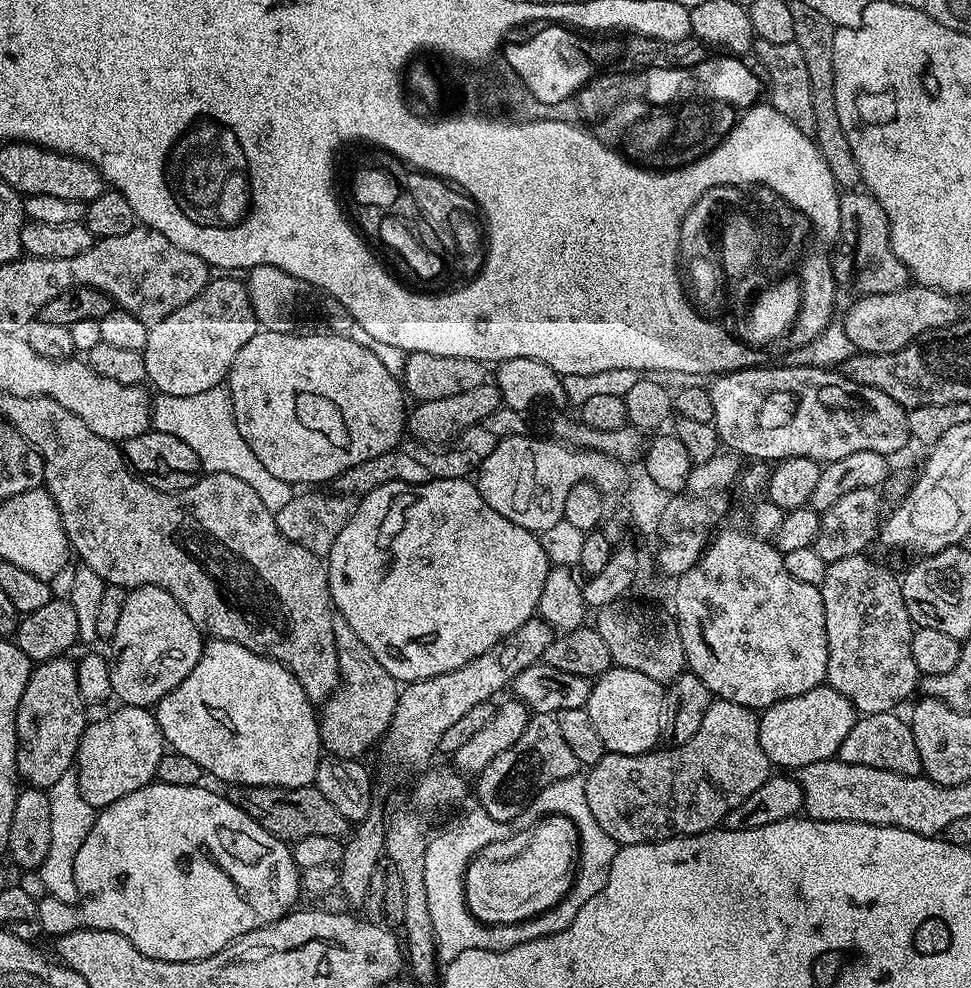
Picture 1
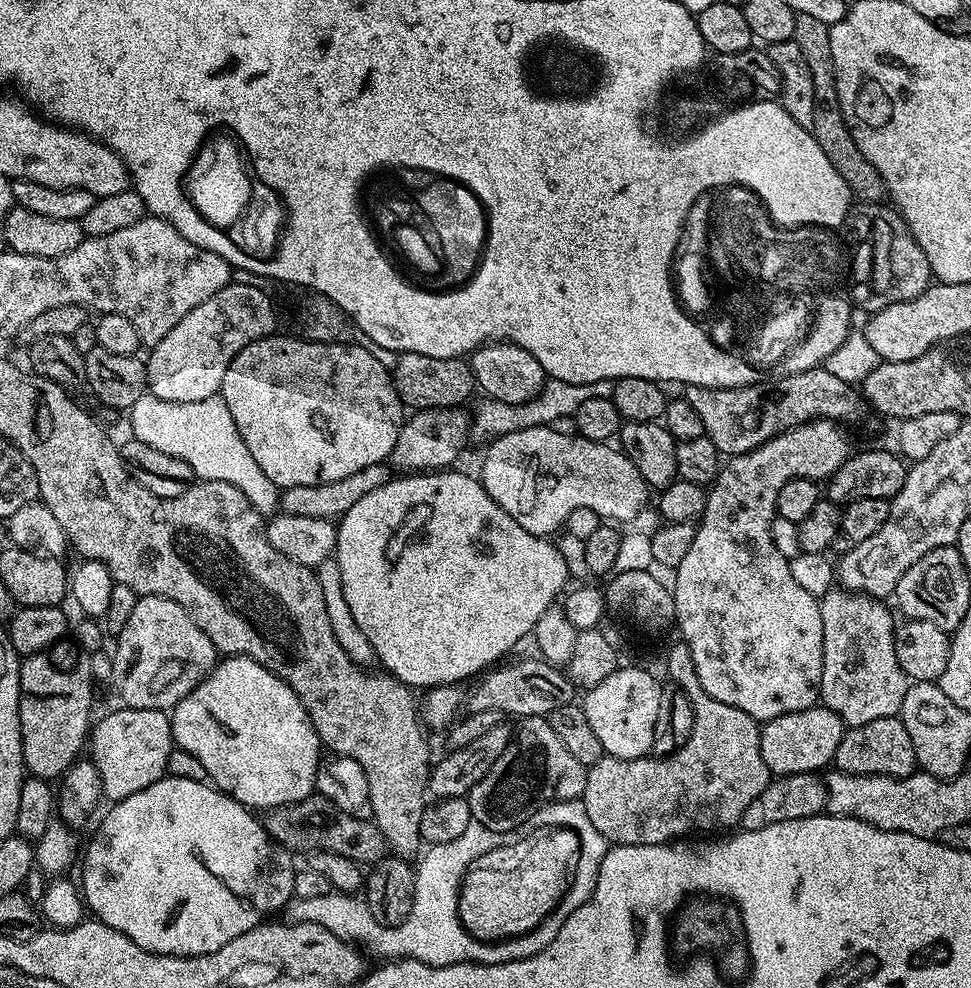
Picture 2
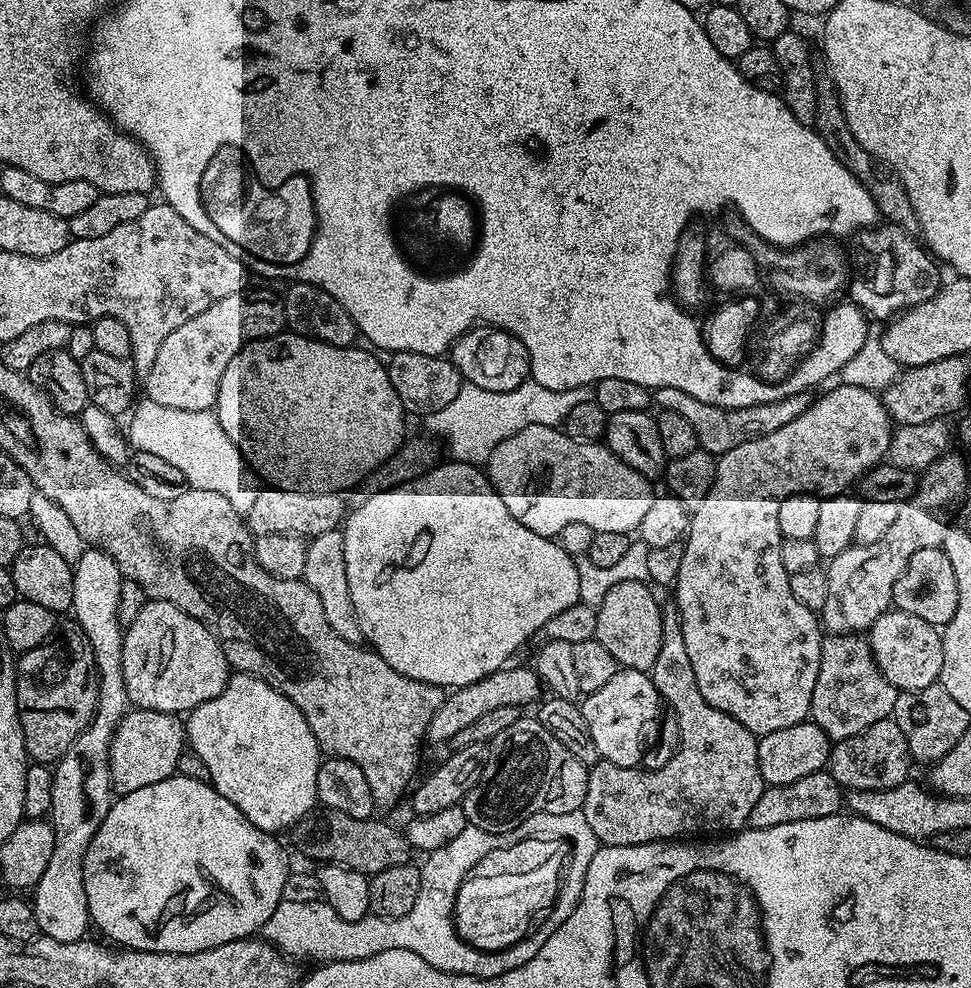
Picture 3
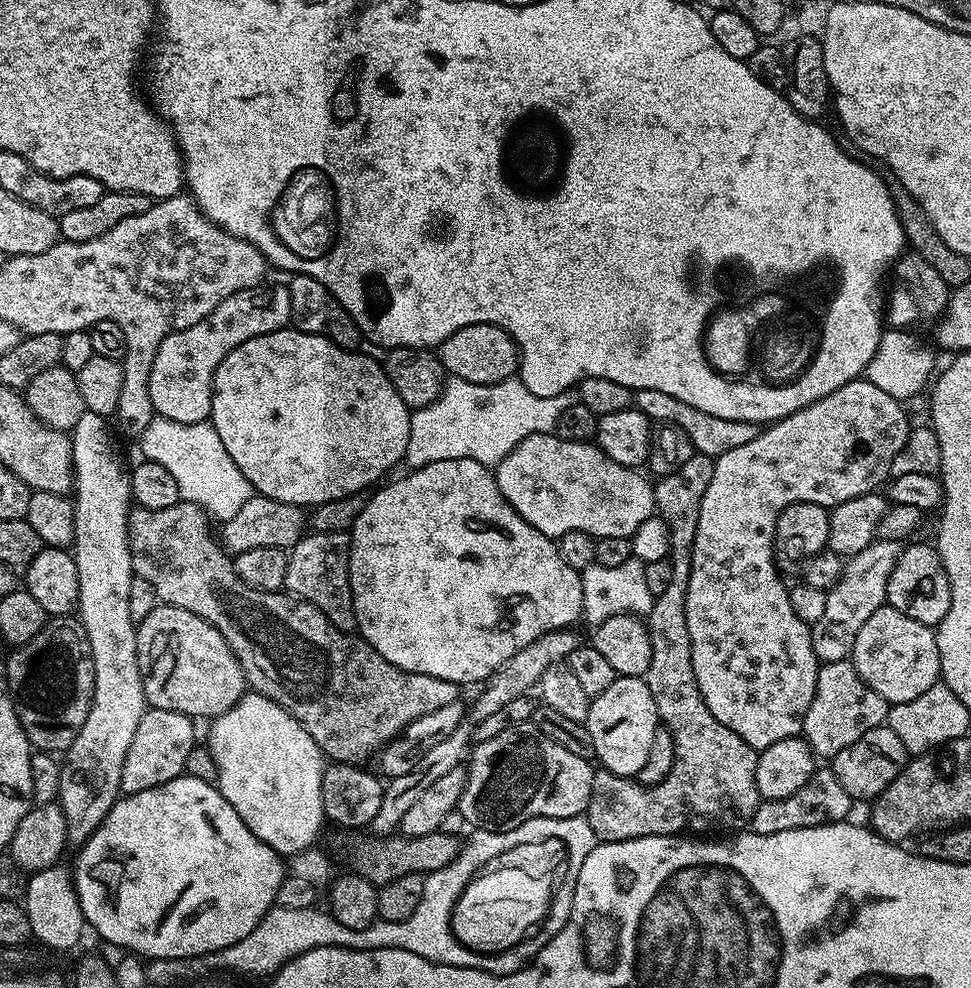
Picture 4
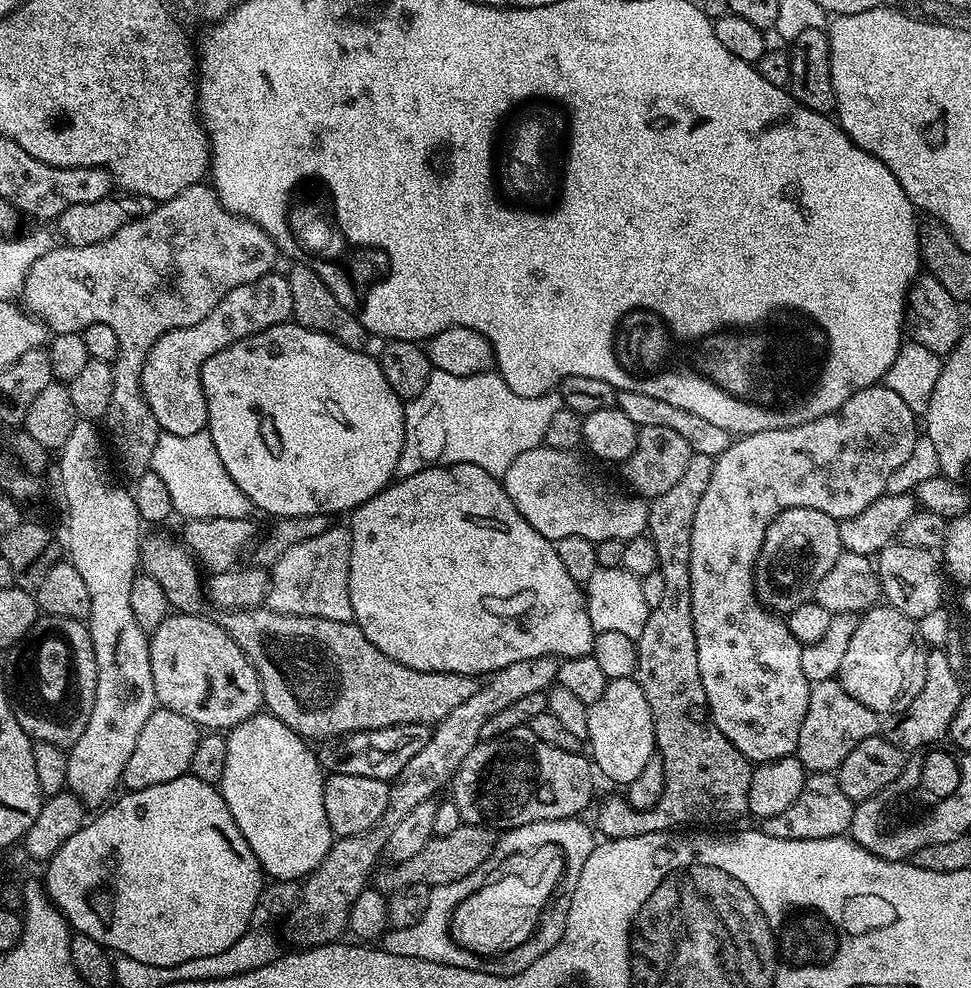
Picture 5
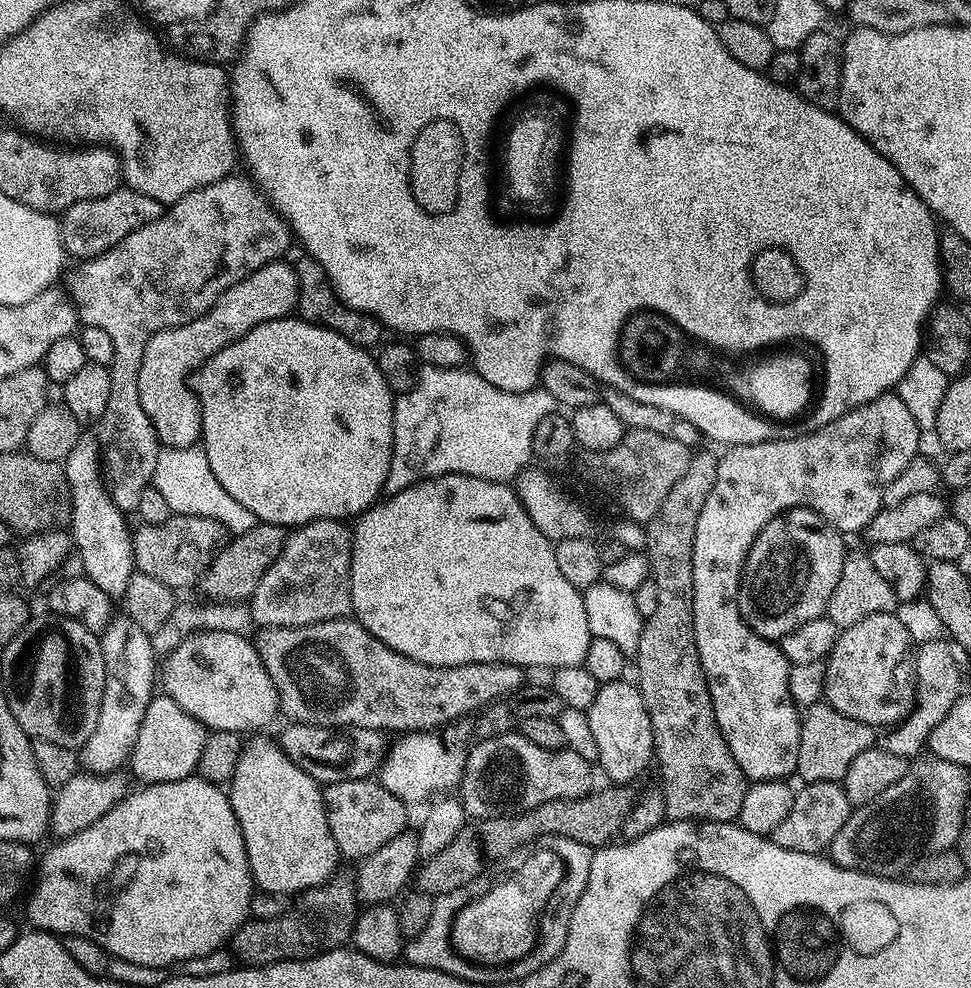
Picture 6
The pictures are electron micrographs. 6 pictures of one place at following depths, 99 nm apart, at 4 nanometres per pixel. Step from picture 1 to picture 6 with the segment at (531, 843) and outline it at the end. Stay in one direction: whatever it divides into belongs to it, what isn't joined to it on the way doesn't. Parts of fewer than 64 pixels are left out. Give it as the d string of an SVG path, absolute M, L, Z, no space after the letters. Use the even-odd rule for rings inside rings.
M536 850L520 864L513 876L500 880L492 889L481 891L480 895L469 899L468 905L456 915L452 922L452 948L472 964L485 966L507 966L520 960L536 944L536 930L549 907L552 895L557 895L564 882L564 860L556 852Z

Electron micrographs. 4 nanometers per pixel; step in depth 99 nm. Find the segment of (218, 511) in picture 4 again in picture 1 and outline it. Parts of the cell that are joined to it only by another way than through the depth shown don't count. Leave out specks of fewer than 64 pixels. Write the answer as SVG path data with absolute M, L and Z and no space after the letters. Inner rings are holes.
M224 384L214 386L214 390L205 390L203 394L186 394L185 396L160 394L151 401L151 406L151 427L162 434L182 438L182 442L186 442L186 446L190 446L190 450L194 450L194 454L198 454L200 467L205 473L234 474L234 478L246 482L246 486L250 486L254 490L254 494L258 494L258 498L262 498L266 510L270 510L273 514L282 510L282 506L286 506L286 502L290 502L290 498L294 495L293 485L282 482L282 478L274 478L274 474L270 474L270 470L266 470L266 466L262 466L262 462L258 462L254 450L250 450L250 446L246 446L246 438L242 438L242 434L238 430L238 422L234 418L232 395L229 394Z

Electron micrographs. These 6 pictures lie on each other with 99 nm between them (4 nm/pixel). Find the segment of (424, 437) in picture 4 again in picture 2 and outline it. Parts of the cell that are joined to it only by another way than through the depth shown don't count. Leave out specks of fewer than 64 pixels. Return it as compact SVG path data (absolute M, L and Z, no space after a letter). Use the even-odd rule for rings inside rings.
M549 379L545 383L544 388L530 402L522 402L521 404L507 404L506 402L498 402L497 400L489 400L480 398L475 401L476 416L474 412L474 436L480 440L491 442L498 436L505 436L511 432L517 432L523 428L539 428L541 426L552 426L556 420L564 420L575 417L578 406L582 406L582 402L586 402L590 398L606 398L612 399L613 381L603 380L602 382L594 382L593 384L571 384L570 382L562 382L561 380Z

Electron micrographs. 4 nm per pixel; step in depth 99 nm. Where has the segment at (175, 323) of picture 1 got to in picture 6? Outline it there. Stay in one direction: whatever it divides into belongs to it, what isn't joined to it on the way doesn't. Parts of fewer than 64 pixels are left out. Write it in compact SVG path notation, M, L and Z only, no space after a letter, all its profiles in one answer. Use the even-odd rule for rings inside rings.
M279 259L254 270L254 274L226 289L218 302L206 310L206 314L182 326L164 328L154 334L150 342L146 342L146 354L142 354L142 370L138 370L138 398L164 448L191 448L201 439L200 399L196 397L196 389L190 383L200 367L214 358L218 350L230 346L230 342L254 330L254 326L291 317L297 311L296 270L291 263L284 263L283 259Z

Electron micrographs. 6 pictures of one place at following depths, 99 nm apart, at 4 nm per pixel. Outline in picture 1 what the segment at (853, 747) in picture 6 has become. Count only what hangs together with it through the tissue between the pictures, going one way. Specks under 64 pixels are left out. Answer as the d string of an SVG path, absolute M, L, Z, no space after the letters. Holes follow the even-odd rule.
M861 554L851 556L850 558L842 558L839 562L828 565L826 570L826 578L822 578L822 582L818 586L822 594L822 606L826 606L826 642L828 643L828 678L827 687L838 690L838 694L842 694L852 705L855 706L857 713L869 716L870 714L882 714L883 712L891 712L899 709L899 704L907 698L913 691L918 688L918 681L921 679L921 672L914 662L914 654L912 653L912 633L914 625L910 614L906 610L906 602L902 598L902 590L900 589L901 577L895 576L888 568L882 568L878 564L867 560L867 555Z

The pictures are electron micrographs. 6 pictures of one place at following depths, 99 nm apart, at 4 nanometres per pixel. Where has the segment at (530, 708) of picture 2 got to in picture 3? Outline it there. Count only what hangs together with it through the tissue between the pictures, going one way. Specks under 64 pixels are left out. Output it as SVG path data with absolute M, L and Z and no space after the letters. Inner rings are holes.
M502 667L494 674L482 678L470 686L451 689L445 695L442 706L438 706L434 718L430 718L430 726L426 737L427 743L429 745L447 745L454 738L454 734L458 734L458 730L470 726L470 722L475 722L482 714L486 714L486 710L495 710L497 706L527 706L527 704L532 703L532 705L535 705L541 699L542 681L540 676L531 667L512 667Z

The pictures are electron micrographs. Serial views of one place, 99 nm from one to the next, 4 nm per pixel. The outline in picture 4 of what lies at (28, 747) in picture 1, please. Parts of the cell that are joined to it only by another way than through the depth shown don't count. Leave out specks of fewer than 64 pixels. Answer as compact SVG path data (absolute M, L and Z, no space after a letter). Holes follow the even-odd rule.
M75 615L57 616L49 619L44 625L43 630L38 634L34 634L34 638L29 644L24 644L20 648L12 648L10 654L12 657L8 660L6 671L8 673L8 693L12 696L12 703L16 705L16 713L20 719L22 730L26 734L29 744L33 749L50 752L53 754L63 754L68 751L69 746L74 742L74 738L78 734L78 730L82 730L82 722L86 722L86 714L90 714L90 706L94 698L94 662L92 661L92 651L90 650L90 642L86 638L86 630L80 625L79 619Z

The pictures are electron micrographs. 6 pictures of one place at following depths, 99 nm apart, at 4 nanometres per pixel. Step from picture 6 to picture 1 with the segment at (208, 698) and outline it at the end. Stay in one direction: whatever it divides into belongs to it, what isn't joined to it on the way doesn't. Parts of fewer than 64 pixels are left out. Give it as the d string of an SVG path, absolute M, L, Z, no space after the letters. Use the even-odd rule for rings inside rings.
M142 586L129 591L126 603L122 605L122 615L118 621L118 630L114 630L110 641L110 686L112 695L121 705L129 704L139 708L152 708L174 686L178 686L188 677L190 670L198 666L198 658L204 652L206 640L200 628L190 622L190 614L166 590L158 586Z

